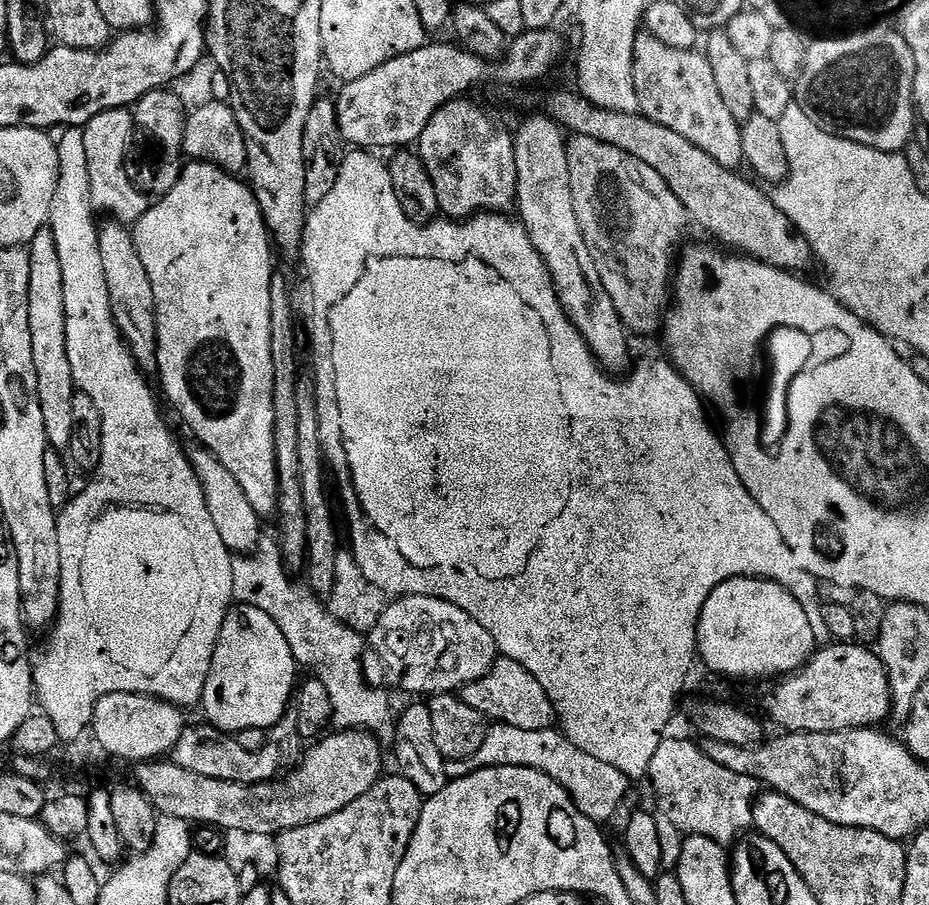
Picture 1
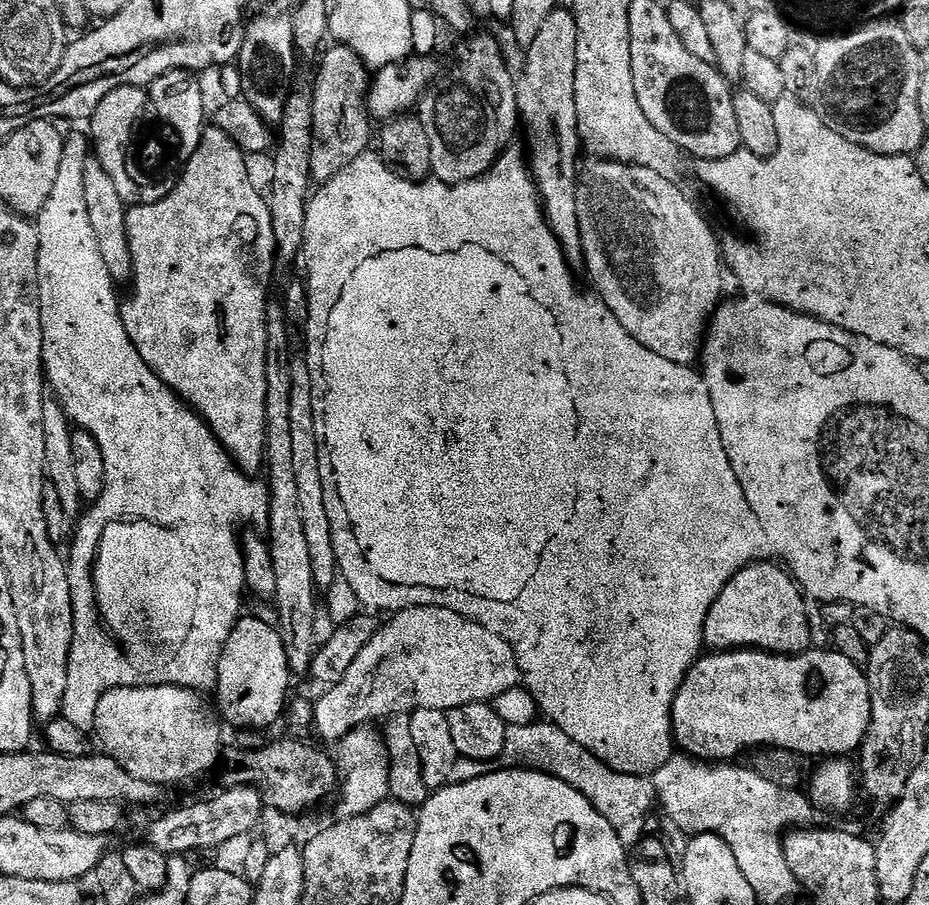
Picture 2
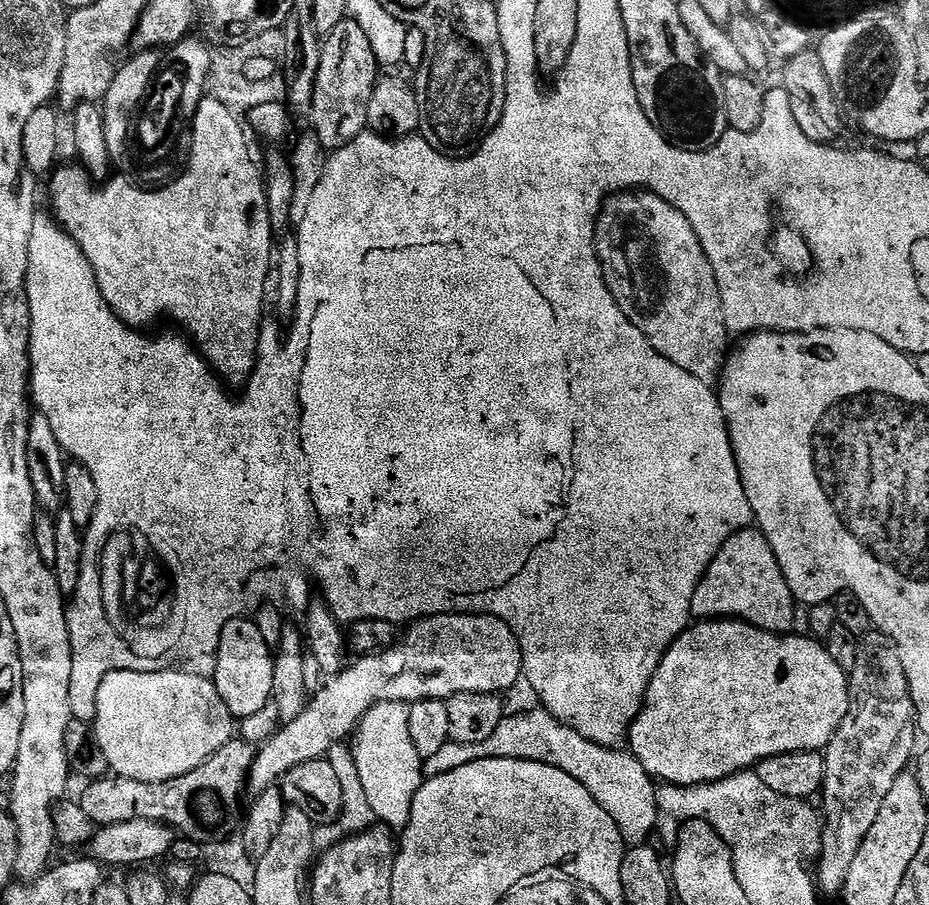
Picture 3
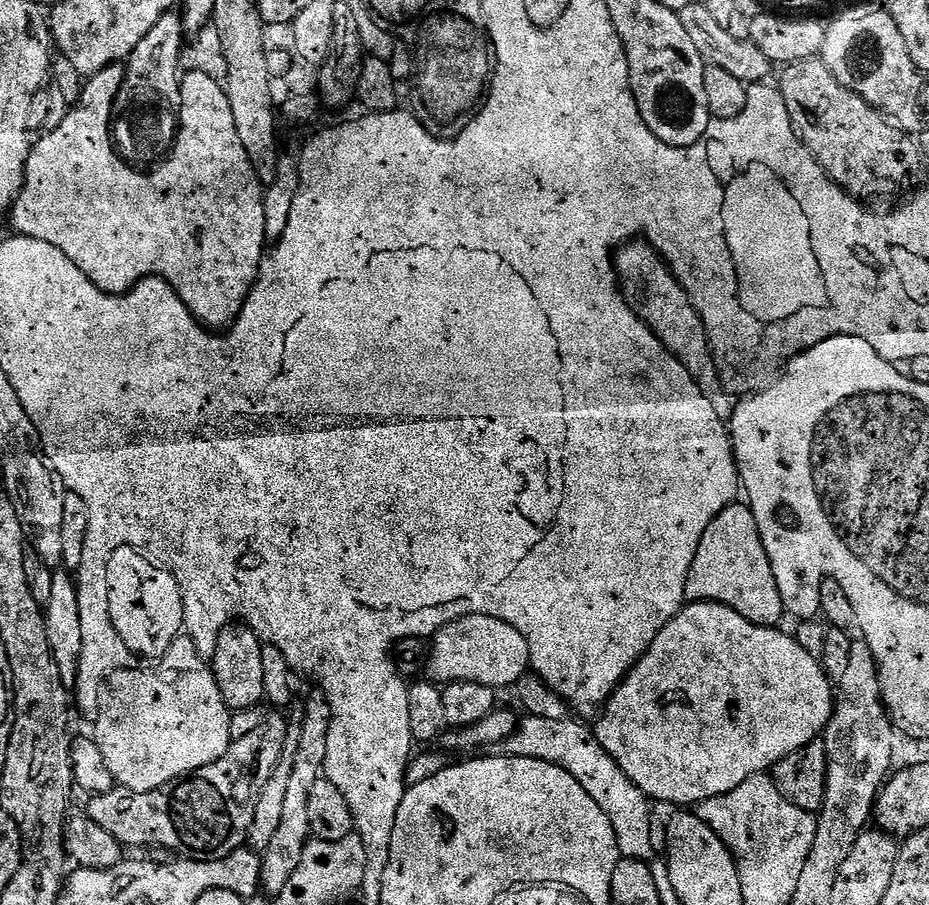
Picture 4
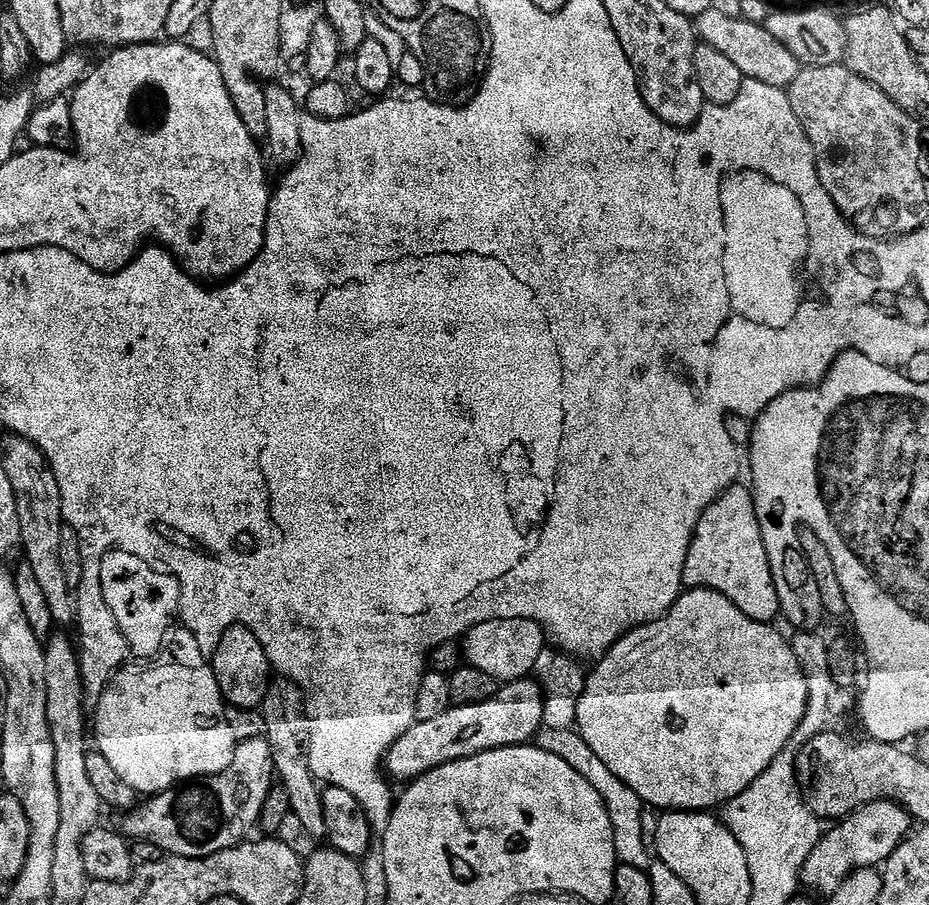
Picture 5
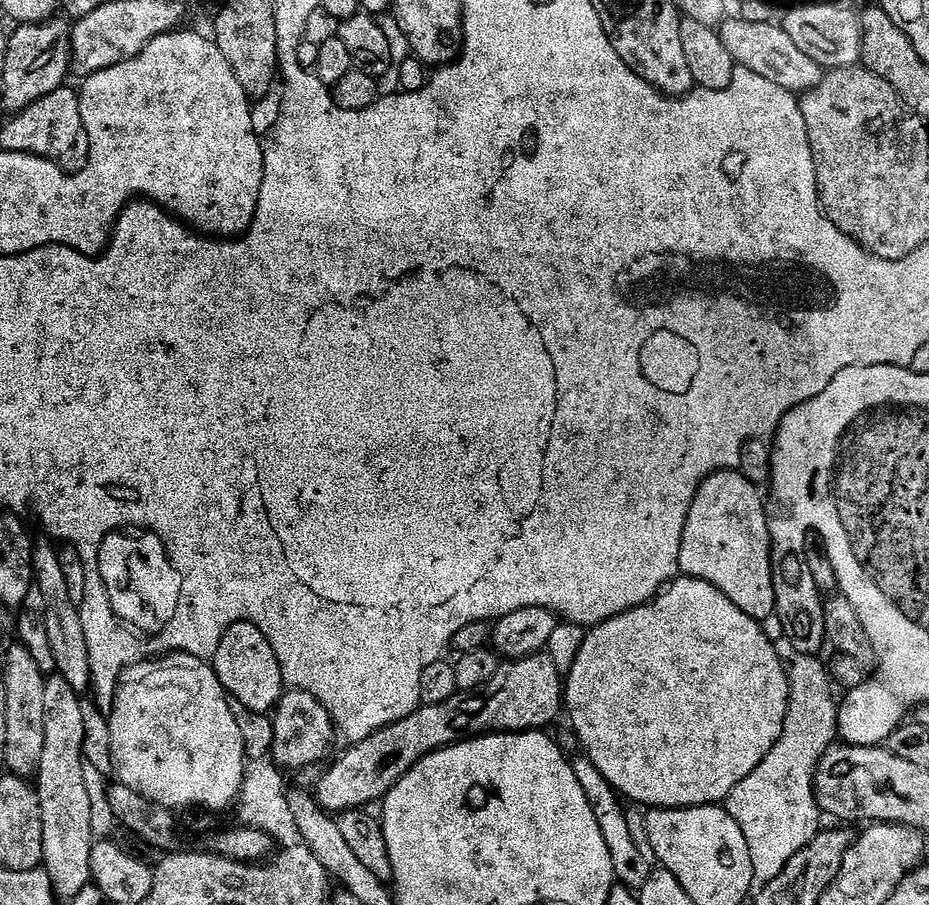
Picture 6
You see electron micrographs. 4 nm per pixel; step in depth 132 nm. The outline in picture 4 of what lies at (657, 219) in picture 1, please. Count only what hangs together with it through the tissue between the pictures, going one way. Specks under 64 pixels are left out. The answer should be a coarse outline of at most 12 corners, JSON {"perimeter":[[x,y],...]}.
{"perimeter":[[644,238],[615,249],[620,290],[731,421],[708,327],[669,261]]}

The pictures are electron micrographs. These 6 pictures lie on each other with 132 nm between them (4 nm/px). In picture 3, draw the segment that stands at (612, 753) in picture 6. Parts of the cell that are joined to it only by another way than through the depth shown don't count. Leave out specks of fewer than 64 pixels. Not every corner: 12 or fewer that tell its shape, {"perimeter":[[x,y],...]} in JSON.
{"perimeter":[[742,620],[668,647],[626,741],[653,781],[820,752],[850,676]]}

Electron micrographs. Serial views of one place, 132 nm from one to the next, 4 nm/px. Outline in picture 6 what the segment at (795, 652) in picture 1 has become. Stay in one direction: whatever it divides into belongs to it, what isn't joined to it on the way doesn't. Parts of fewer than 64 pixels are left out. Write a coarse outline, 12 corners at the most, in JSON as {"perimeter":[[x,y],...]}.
{"perimeter":[[700,481],[680,570],[761,622],[776,611],[761,489]]}

